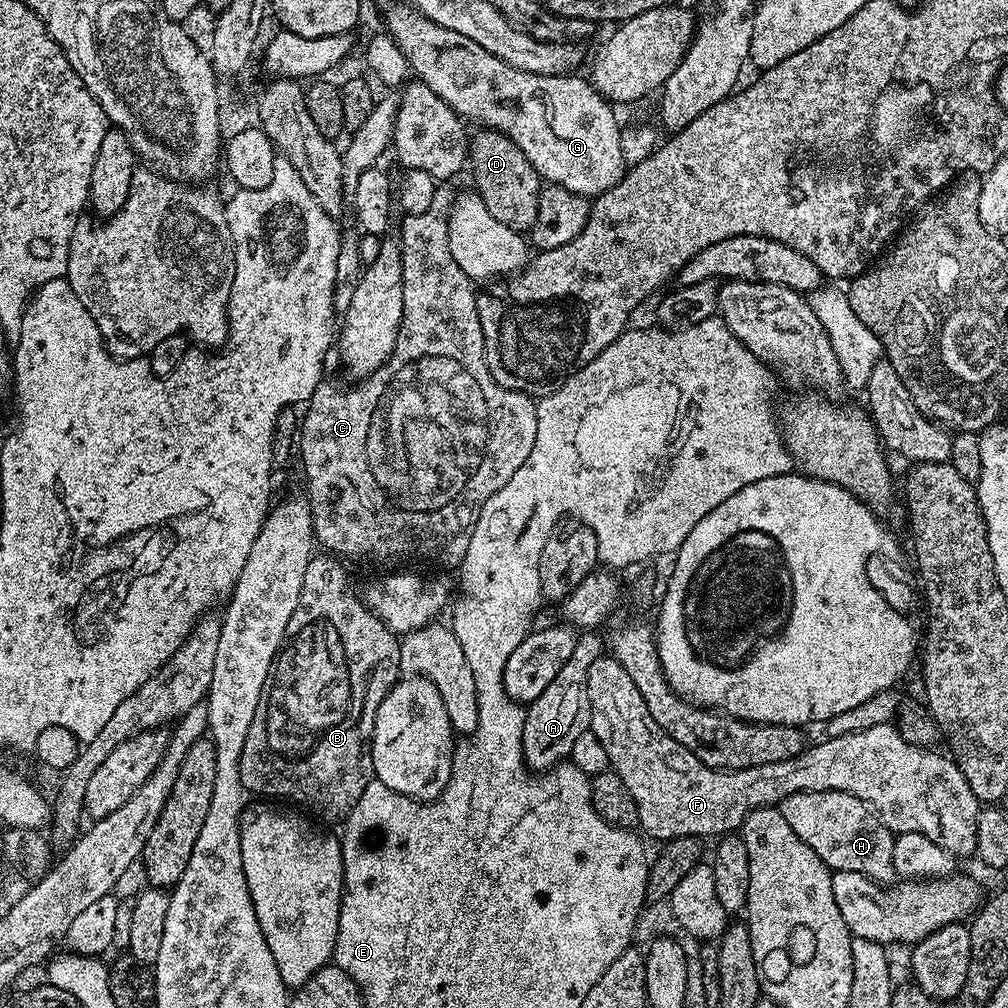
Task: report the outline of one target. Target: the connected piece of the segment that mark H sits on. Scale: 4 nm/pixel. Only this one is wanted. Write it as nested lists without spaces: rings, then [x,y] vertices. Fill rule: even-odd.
[[[799,792],[781,800],[780,813],[790,822],[790,830],[837,872],[857,872],[877,882],[893,879],[893,833],[880,817],[849,792]]]

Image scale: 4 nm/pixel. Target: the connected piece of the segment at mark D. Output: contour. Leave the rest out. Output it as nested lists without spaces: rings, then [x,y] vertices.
[[[495,130],[480,131],[482,132],[470,140],[470,168],[472,164],[472,180],[476,183],[473,184],[474,190],[480,195],[482,202],[486,202],[486,210],[490,210],[494,218],[517,230],[531,229],[538,214],[541,176],[510,137]]]

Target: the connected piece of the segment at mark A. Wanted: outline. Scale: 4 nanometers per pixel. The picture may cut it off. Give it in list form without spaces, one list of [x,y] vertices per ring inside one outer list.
[[[596,634],[577,635],[574,654],[548,684],[538,698],[529,703],[524,715],[522,748],[525,764],[531,771],[547,771],[565,761],[572,753],[578,735],[589,731],[592,722],[592,707],[588,694],[590,666],[599,656],[605,655],[606,644]]]

